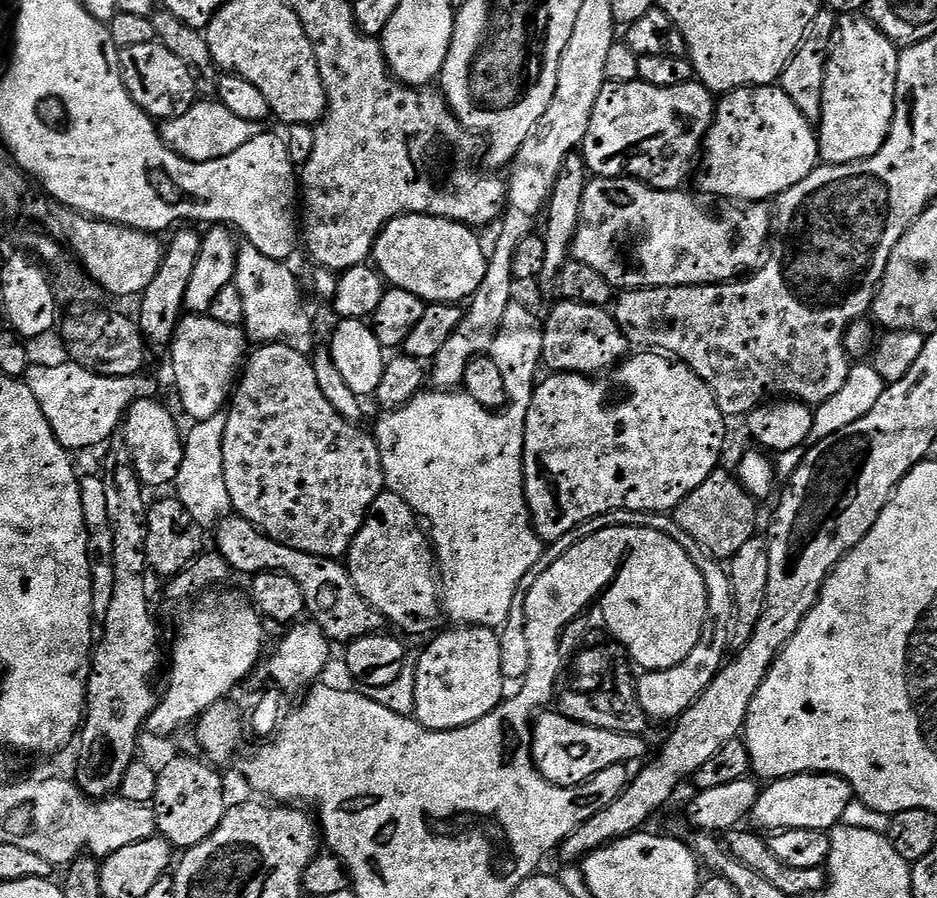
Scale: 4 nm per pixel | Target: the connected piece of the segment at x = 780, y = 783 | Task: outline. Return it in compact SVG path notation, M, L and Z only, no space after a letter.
M803 772L801 776L787 776L781 780L771 781L761 791L758 802L754 802L751 823L756 823L757 829L768 828L769 833L781 832L783 828L790 830L814 830L828 832L845 819L848 807L854 804L852 787L840 776L830 776L827 772Z

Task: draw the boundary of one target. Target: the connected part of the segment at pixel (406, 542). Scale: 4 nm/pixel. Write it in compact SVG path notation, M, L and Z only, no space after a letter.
M385 490L378 498L374 498L364 525L348 548L346 567L362 598L366 598L368 605L376 609L387 623L389 620L397 624L401 633L427 637L437 631L436 619L442 616L442 592L438 587L438 565L434 559L434 549L425 529L418 523L416 513L401 496Z

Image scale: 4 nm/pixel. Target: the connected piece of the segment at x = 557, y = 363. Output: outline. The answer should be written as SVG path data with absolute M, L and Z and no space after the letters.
M565 299L559 303L549 310L548 320L546 316L543 321L542 364L545 369L553 373L578 372L582 376L595 377L596 372L615 369L629 355L630 341L624 337L615 315L607 307L599 308Z

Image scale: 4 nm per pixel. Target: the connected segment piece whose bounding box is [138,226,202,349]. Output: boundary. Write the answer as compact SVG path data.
M184 226L179 229L180 233L173 238L172 241L167 241L162 266L158 266L158 274L154 274L154 282L150 282L150 286L146 286L146 290L139 297L140 316L138 315L138 323L140 325L141 334L149 345L152 344L156 348L167 349L172 341L176 338L176 327L181 322L185 315L184 299L186 298L186 286L190 283L190 277L194 274L194 265L198 263L198 254L200 253L201 233L195 232L195 227Z

